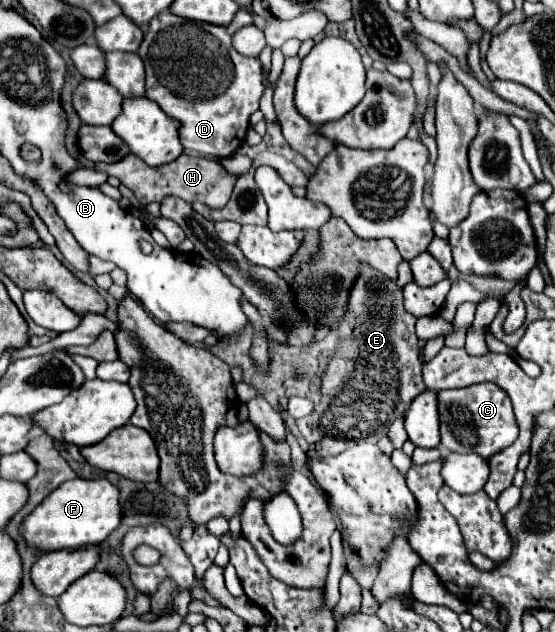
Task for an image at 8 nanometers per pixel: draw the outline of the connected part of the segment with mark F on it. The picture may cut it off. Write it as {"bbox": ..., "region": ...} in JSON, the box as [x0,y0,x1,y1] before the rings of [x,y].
{"bbox":[23,479,123,551],"region":[[[73,479],[59,485],[35,511],[23,521],[23,535],[29,545],[41,551],[77,549],[91,543],[101,543],[123,519],[119,503],[119,487],[107,479]]]}

